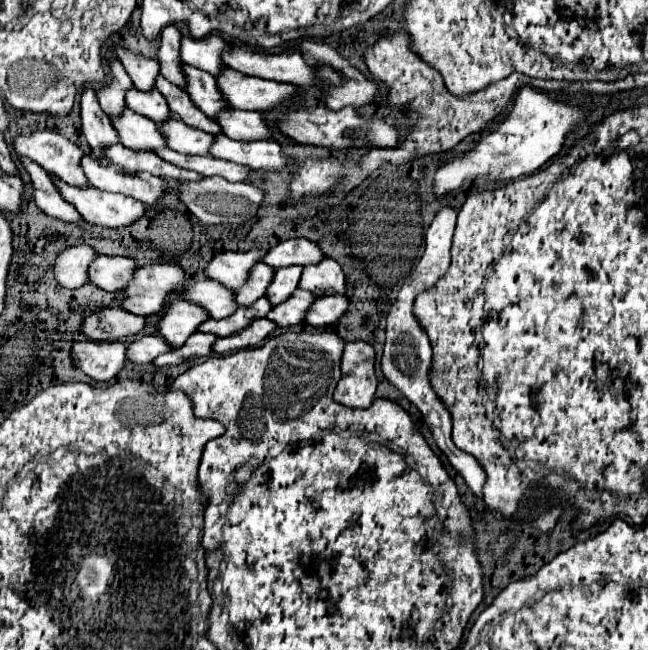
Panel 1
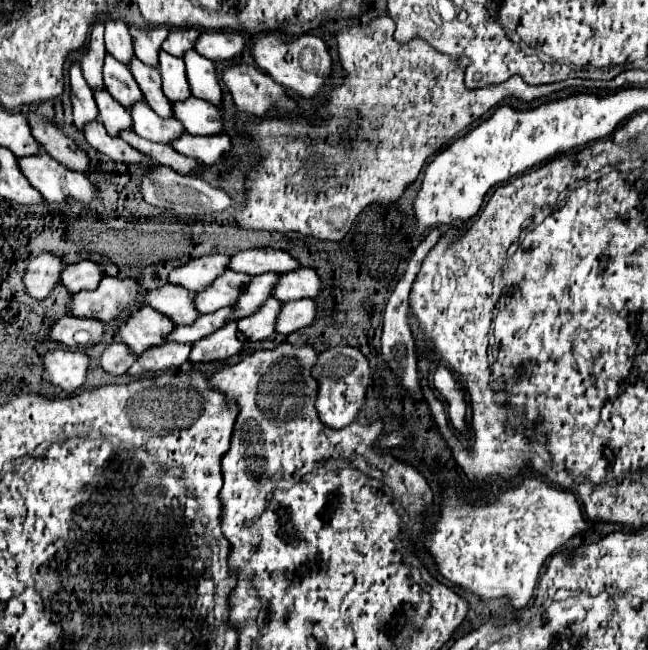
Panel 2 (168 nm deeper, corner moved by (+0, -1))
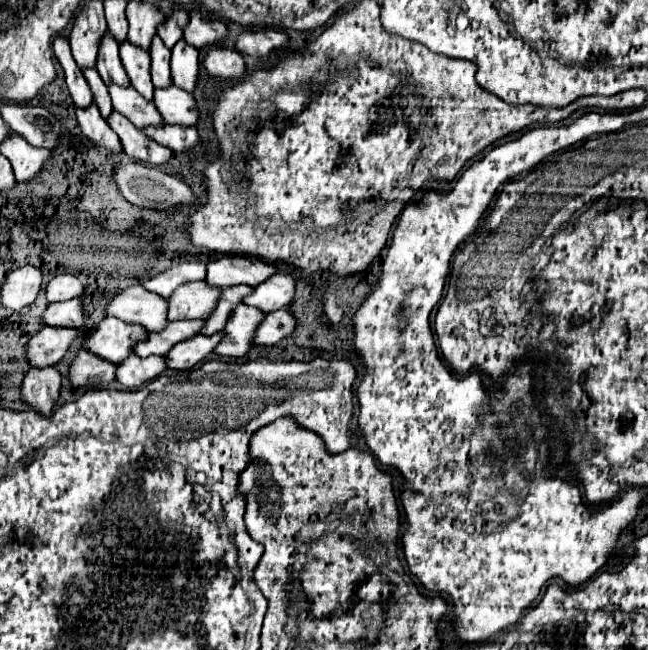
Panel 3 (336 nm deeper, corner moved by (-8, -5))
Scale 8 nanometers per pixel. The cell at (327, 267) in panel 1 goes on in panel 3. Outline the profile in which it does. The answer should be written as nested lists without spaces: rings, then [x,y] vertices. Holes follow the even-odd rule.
[[[275,273],[267,281],[259,283],[251,295],[245,295],[243,303],[257,307],[263,313],[283,309],[295,295],[295,281],[285,273]]]

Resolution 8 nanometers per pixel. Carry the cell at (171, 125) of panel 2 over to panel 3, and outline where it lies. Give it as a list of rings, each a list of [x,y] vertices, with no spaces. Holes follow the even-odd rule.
[[[109,85],[109,95],[113,109],[123,113],[137,129],[143,129],[147,125],[163,125],[163,117],[155,109],[153,103],[141,99],[133,87],[117,87]]]

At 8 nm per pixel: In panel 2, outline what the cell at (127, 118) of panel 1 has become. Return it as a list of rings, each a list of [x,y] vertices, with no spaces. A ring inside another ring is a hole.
[[[95,91],[95,101],[99,107],[99,117],[109,131],[109,135],[119,137],[121,131],[133,127],[133,119],[125,107],[121,107],[107,91]]]

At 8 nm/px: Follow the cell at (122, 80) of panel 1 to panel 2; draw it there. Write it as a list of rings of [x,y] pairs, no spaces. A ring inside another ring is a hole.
[[[95,23],[89,35],[89,45],[87,51],[81,59],[81,69],[83,69],[83,77],[89,83],[91,89],[105,89],[103,79],[101,79],[101,63],[105,63],[105,41],[103,41],[103,23]]]

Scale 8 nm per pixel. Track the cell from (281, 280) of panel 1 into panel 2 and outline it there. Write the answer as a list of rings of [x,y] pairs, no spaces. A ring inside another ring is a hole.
[[[265,273],[265,275],[253,277],[245,285],[239,301],[235,303],[235,313],[231,319],[237,321],[245,315],[253,315],[253,311],[257,311],[257,307],[261,307],[261,303],[265,303],[265,299],[271,297],[273,287],[277,285],[277,275],[281,273]]]

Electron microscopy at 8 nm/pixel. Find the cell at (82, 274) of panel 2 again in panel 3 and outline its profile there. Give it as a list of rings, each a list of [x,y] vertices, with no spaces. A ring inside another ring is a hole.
[[[55,275],[47,287],[45,287],[45,297],[47,303],[61,303],[61,301],[69,301],[75,297],[81,297],[83,293],[83,285],[75,275]]]

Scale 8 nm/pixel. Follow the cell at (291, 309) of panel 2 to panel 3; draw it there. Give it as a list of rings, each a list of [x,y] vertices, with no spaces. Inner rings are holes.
[[[277,309],[273,313],[267,313],[265,319],[259,323],[253,343],[255,345],[275,345],[283,337],[287,337],[295,329],[295,319],[287,309]]]

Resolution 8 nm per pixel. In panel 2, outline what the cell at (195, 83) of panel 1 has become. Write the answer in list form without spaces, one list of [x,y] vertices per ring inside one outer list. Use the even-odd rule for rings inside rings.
[[[159,51],[159,71],[163,77],[163,91],[169,101],[177,103],[185,97],[191,97],[189,83],[185,79],[185,63],[179,57],[173,57],[165,51]]]

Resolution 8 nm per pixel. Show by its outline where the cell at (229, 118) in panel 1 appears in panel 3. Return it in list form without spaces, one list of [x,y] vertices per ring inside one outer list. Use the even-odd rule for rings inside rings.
[[[171,85],[165,89],[153,91],[153,105],[161,113],[161,117],[167,123],[179,123],[179,125],[195,125],[197,123],[197,109],[195,99],[191,93],[181,91],[179,87]]]

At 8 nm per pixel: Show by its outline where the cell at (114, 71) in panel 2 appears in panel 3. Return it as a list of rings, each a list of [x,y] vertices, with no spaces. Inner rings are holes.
[[[107,31],[105,39],[101,39],[101,51],[97,53],[97,71],[107,85],[115,83],[119,87],[129,87],[129,77],[125,75],[125,69],[117,55],[117,47],[117,39],[113,39],[113,35],[109,35]]]

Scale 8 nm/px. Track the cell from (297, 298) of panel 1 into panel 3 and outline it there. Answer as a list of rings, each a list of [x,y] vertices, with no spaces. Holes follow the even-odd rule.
[[[239,303],[229,315],[229,323],[225,325],[225,339],[215,347],[215,353],[221,357],[243,357],[253,347],[253,331],[261,323],[265,313],[255,307],[247,307]]]

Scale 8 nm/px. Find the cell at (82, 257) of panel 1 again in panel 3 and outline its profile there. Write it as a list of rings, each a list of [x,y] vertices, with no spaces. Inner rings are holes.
[[[31,265],[11,271],[1,285],[1,305],[11,311],[19,311],[31,305],[41,291],[43,273]]]

